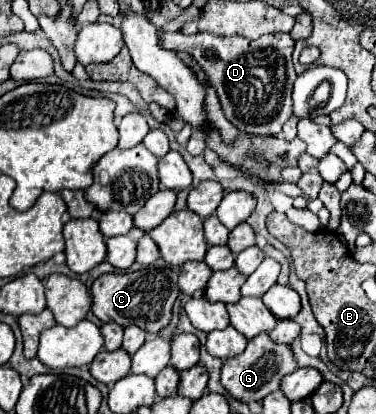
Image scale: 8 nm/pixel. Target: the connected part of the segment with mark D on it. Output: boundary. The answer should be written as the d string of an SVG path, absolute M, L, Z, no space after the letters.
M161 33L159 45L167 51L183 51L203 69L207 83L215 89L225 117L239 129L251 135L279 135L285 121L293 115L291 91L297 73L291 53L293 39L287 33L271 33L261 39L219 37L213 33Z

